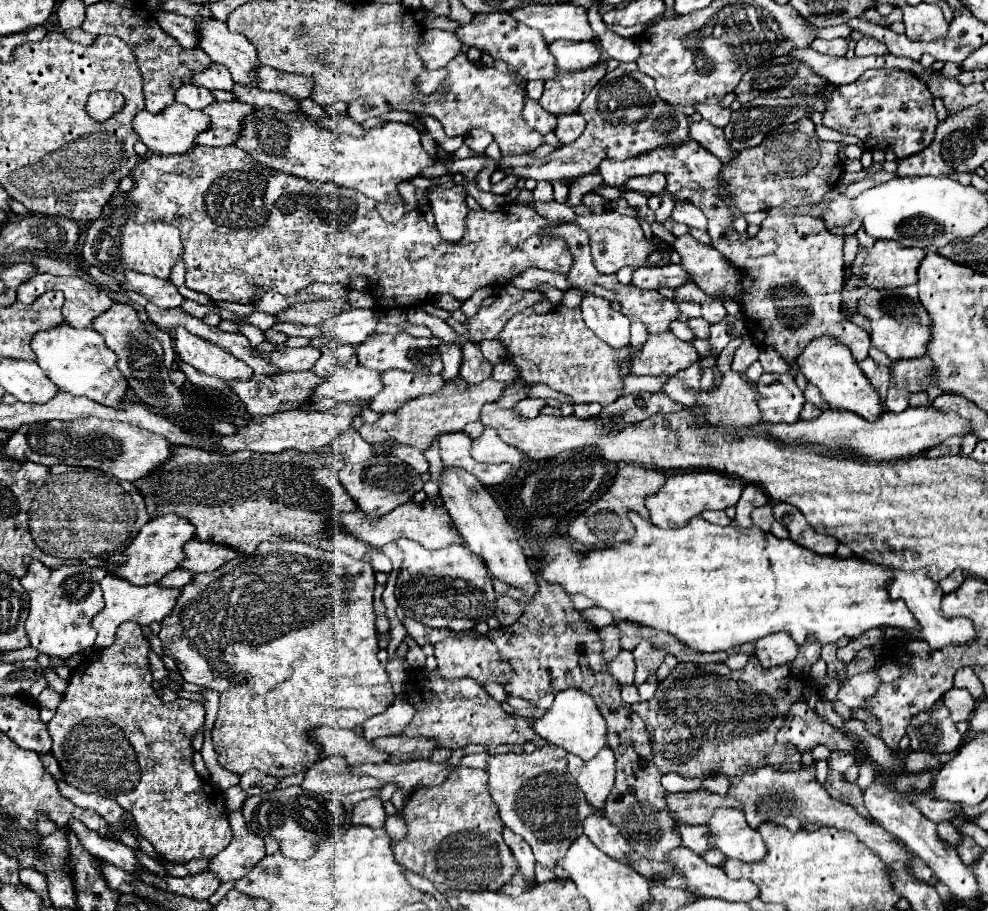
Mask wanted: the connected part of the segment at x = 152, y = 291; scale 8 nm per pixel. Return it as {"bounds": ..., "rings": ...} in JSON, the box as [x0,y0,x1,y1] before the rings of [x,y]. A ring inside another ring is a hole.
{"bounds":[119,270,183,306],"rings":[[[133,270],[123,272],[125,280],[119,282],[121,290],[135,290],[143,294],[149,302],[155,302],[157,306],[181,306],[183,296],[177,292],[177,286],[171,280],[159,280],[153,276],[137,274]]]}

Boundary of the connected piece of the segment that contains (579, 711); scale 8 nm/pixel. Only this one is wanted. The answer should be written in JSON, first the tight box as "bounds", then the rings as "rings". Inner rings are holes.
{"bounds":[533,690,605,760],"rings":[[[563,690],[555,696],[553,708],[549,708],[541,718],[533,720],[533,730],[547,740],[549,744],[557,744],[571,754],[577,754],[585,760],[593,758],[601,746],[605,746],[605,720],[599,714],[591,696],[579,690]]]}

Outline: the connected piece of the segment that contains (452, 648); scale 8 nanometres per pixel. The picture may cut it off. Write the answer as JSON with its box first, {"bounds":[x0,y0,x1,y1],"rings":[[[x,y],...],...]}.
{"bounds":[403,618,509,684],"rings":[[[405,618],[403,626],[407,628],[407,634],[415,638],[417,644],[421,644],[421,646],[433,644],[435,646],[435,658],[439,664],[437,668],[439,668],[441,676],[445,676],[449,680],[469,676],[469,678],[477,680],[479,684],[483,684],[483,682],[503,682],[503,674],[509,674],[509,668],[505,668],[505,664],[501,664],[501,660],[497,656],[495,644],[485,636],[477,636],[473,630],[463,630],[463,632],[453,632],[447,628],[431,630],[413,618]]]}

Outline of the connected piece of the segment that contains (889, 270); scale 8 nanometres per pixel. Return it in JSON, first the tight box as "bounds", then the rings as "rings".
{"bounds":[843,240,925,308],"rings":[[[877,240],[873,248],[863,248],[857,252],[857,258],[851,264],[851,278],[845,284],[843,300],[849,308],[855,308],[859,296],[863,296],[869,288],[901,288],[917,282],[917,268],[925,258],[925,250],[921,248],[905,248],[895,240]]]}

